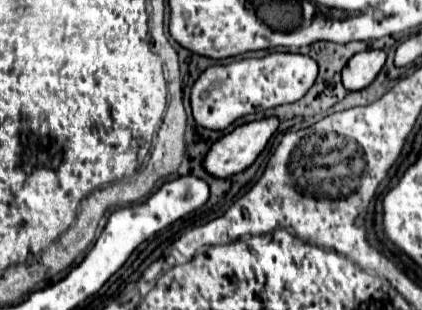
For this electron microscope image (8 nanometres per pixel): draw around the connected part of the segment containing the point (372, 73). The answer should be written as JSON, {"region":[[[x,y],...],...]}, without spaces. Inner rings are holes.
{"region":[[[367,49],[353,55],[343,67],[343,85],[347,91],[361,91],[377,77],[379,69],[385,63],[385,51]]]}

